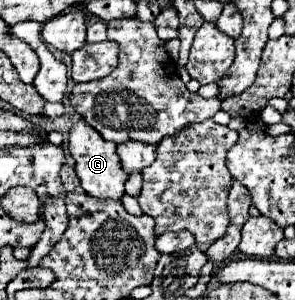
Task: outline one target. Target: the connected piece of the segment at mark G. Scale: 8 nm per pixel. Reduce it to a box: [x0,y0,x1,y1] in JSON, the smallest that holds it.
[70,119,128,199]

